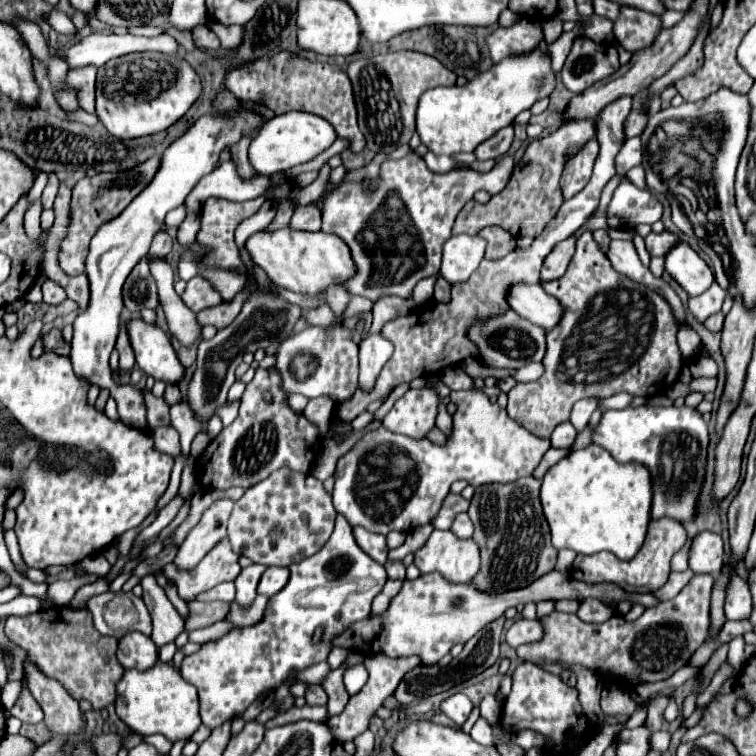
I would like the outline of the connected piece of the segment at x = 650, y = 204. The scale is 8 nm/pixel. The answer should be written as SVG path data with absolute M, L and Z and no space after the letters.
M622 178L608 204L608 228L636 228L638 224L654 224L662 218L662 204L652 192L636 188L628 178Z

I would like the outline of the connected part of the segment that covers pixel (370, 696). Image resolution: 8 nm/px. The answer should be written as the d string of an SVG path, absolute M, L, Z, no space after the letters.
M378 654L374 658L366 658L364 660L364 666L366 666L366 670L370 674L368 676L368 682L364 684L364 688L356 696L352 696L348 700L348 704L346 704L346 708L344 708L342 714L332 716L328 720L328 728L332 730L334 738L338 742L348 742L348 740L354 740L358 734L362 734L368 728L368 720L374 716L376 708L382 706L382 702L384 702L386 696L392 696L394 694L396 686L400 684L400 678L404 678L404 674L408 670L416 668L418 664L420 664L420 658L416 658L416 656L410 656L410 658L388 658L384 654Z

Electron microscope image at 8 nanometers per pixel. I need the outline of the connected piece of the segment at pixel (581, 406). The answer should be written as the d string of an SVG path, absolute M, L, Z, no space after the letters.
M584 398L584 400L576 402L574 408L572 408L572 414L570 414L572 426L574 426L578 432L582 432L582 430L588 426L588 420L590 420L590 416L592 416L592 412L594 412L596 408L598 408L596 398Z

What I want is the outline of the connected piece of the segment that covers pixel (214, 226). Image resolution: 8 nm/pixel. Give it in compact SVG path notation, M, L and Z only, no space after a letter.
M208 198L204 202L202 224L200 224L200 232L198 232L196 240L198 240L200 246L208 248L206 262L212 262L212 266L224 266L228 270L234 268L234 270L246 272L246 266L242 264L238 247L234 244L234 230L242 220L256 214L264 200L266 198L256 198L256 200L246 200L246 202L230 202L230 200L222 200L222 198Z

